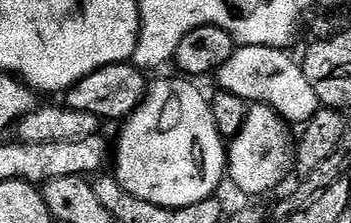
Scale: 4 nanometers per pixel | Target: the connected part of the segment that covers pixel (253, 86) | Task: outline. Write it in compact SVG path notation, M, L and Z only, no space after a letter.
M279 50L274 53L275 64L237 64L230 62L217 72L219 88L229 95L236 95L251 104L268 104L278 112L284 120L292 125L303 126L314 118L321 109L313 86L309 86L309 78L305 78L300 61L290 56L290 51Z

